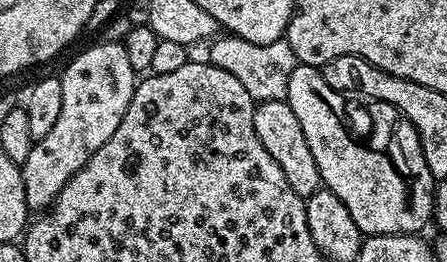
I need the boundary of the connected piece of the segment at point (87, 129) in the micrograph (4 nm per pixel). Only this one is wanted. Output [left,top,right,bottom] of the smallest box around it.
[20,41,135,212]

